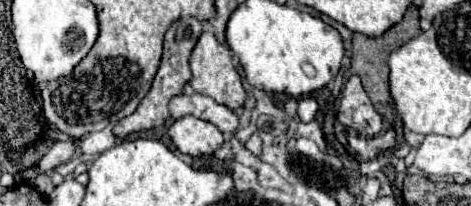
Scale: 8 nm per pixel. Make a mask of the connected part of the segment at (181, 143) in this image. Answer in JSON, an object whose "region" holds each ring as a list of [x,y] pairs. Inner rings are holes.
{"region":[[[186,115],[172,123],[168,135],[180,153],[200,157],[212,155],[218,147],[222,147],[222,133],[208,121]]]}

